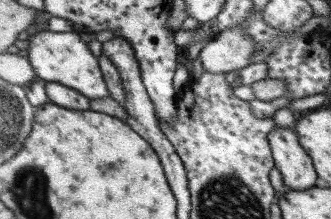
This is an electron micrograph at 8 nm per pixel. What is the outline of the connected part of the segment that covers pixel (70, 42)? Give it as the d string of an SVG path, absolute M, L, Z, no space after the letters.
M41 31L29 36L28 41L26 60L33 68L37 79L60 83L88 99L103 99L109 95L97 59L74 31L63 33Z

